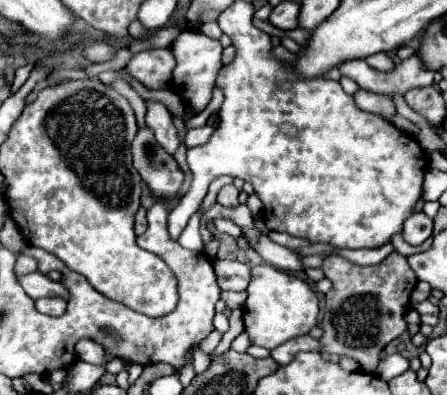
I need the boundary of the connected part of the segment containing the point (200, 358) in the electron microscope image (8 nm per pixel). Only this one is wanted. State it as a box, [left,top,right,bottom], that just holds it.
[193,347,209,373]

